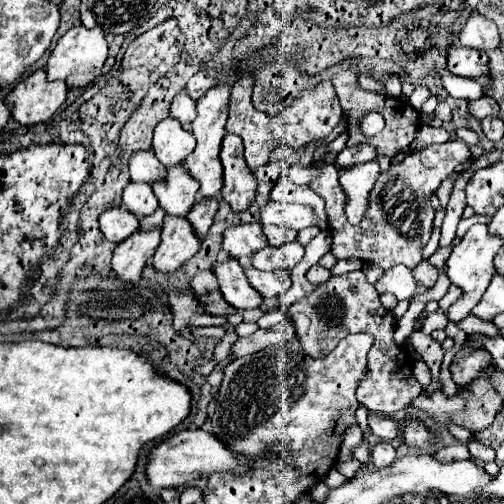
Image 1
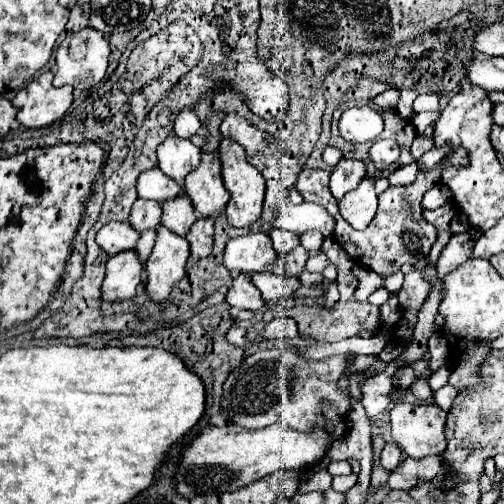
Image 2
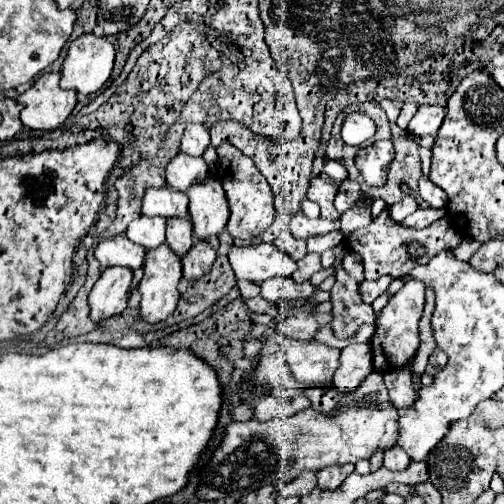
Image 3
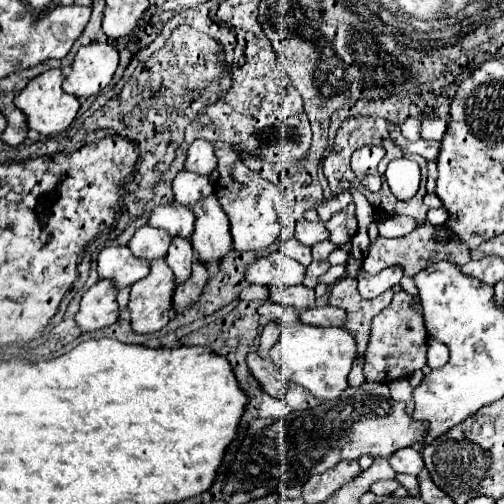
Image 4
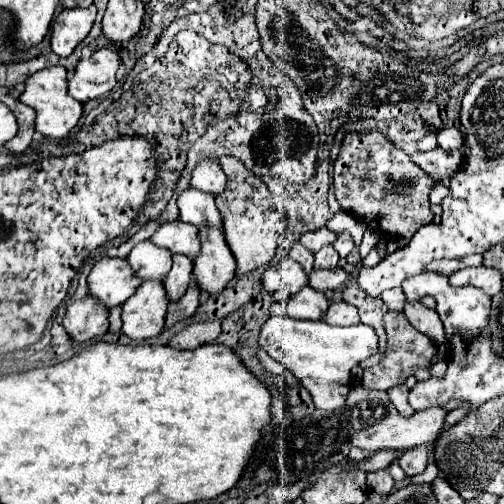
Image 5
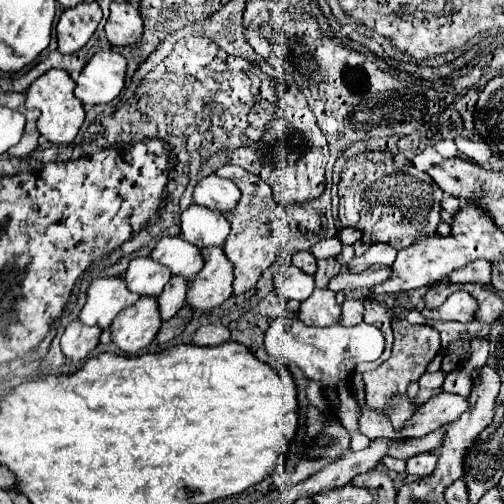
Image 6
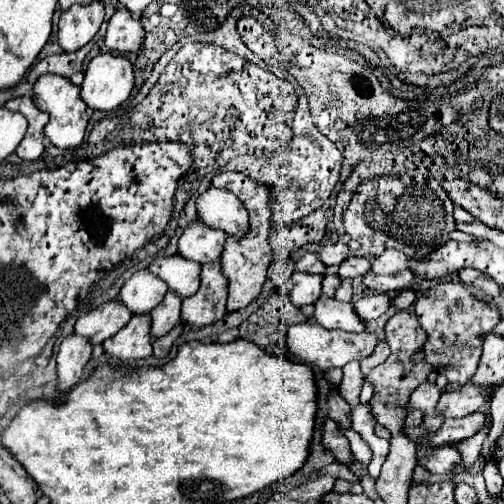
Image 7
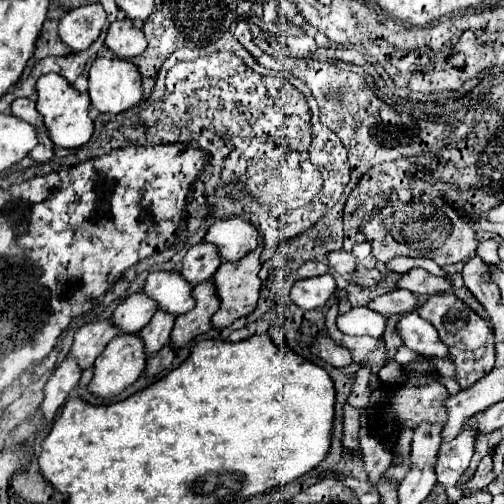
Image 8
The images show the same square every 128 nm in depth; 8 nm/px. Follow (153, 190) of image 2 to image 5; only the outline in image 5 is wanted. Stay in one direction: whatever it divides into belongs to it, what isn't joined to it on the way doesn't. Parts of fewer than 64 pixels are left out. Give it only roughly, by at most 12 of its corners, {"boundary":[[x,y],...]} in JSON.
{"boundary":[[182,220],[164,222],[154,244],[196,258],[198,228]]}

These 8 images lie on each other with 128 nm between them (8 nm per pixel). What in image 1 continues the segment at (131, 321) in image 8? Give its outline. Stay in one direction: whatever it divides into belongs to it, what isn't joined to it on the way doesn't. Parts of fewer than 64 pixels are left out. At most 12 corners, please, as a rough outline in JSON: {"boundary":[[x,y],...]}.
{"boundary":[[126,184],[122,204],[138,218],[150,216],[158,200],[150,184]]}

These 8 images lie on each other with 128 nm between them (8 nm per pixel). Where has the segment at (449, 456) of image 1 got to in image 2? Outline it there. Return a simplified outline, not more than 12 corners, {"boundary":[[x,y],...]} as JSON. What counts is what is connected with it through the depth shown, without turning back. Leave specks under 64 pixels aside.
{"boundary":[[442,456],[404,460],[390,486],[410,490],[446,472]]}

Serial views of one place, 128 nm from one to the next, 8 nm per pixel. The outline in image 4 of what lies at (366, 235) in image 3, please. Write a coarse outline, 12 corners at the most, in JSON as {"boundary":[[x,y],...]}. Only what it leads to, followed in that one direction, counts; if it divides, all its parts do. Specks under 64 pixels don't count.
{"boundary":[[418,226],[408,236],[378,236],[364,270],[376,276],[400,266],[414,276],[436,260],[470,262],[460,240],[440,240],[442,226]]}

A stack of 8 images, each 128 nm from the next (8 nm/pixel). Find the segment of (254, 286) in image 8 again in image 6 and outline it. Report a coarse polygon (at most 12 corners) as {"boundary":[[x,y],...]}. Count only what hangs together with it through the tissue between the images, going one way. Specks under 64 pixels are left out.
{"boundary":[[216,170],[242,192],[224,252],[234,294],[272,266],[280,220],[272,190],[256,174]]}

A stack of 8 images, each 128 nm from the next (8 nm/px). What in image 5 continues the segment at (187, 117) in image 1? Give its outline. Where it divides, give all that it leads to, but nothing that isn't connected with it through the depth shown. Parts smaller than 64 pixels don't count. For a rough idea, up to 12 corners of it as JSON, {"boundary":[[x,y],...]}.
{"boundary":[[206,158],[192,170],[192,188],[220,194],[226,174]]}

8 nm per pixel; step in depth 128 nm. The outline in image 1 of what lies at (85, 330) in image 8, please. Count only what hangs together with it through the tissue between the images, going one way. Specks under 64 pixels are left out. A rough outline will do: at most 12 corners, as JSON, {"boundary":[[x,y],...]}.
{"boundary":[[122,206],[100,214],[100,230],[110,242],[126,240],[140,220]]}

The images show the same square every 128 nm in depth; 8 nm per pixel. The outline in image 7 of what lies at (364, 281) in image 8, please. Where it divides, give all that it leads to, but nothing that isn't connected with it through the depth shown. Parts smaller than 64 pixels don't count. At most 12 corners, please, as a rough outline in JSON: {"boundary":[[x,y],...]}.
{"boundary":[[356,256],[344,260],[338,274],[356,278],[370,270],[366,258]]}

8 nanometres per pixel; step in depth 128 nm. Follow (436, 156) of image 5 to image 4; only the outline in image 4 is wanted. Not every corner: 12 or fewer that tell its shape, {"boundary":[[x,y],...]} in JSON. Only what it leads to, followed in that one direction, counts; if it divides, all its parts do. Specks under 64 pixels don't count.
{"boundary":[[397,125],[391,126],[390,137],[404,152],[436,160],[440,142],[410,142]]}

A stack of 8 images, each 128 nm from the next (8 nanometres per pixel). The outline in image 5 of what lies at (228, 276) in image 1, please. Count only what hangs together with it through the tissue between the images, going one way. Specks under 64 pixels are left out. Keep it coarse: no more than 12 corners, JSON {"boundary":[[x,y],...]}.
{"boundary":[[270,316],[260,348],[338,410],[376,354],[366,324]]}

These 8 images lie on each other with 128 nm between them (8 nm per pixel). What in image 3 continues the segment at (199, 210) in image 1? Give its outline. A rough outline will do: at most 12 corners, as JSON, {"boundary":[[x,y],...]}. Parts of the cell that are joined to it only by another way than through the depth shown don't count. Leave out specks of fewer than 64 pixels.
{"boundary":[[194,240],[182,256],[184,278],[210,272],[216,250],[208,240]]}

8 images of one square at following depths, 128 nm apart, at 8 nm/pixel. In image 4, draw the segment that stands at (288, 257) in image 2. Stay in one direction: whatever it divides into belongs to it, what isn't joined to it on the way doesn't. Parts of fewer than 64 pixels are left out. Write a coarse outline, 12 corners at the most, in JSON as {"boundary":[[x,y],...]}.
{"boundary":[[312,260],[304,274],[306,288],[318,284],[318,276],[324,274],[330,264]]}

